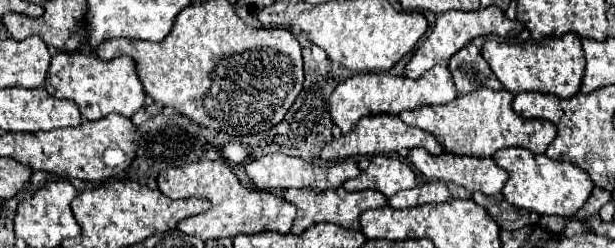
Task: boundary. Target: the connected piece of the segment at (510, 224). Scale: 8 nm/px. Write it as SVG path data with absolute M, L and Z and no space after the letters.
M473 192L473 200L487 210L487 214L497 222L503 230L519 230L521 226L537 224L539 216L529 210L519 210L517 206L509 206L501 196L485 196L481 192Z

